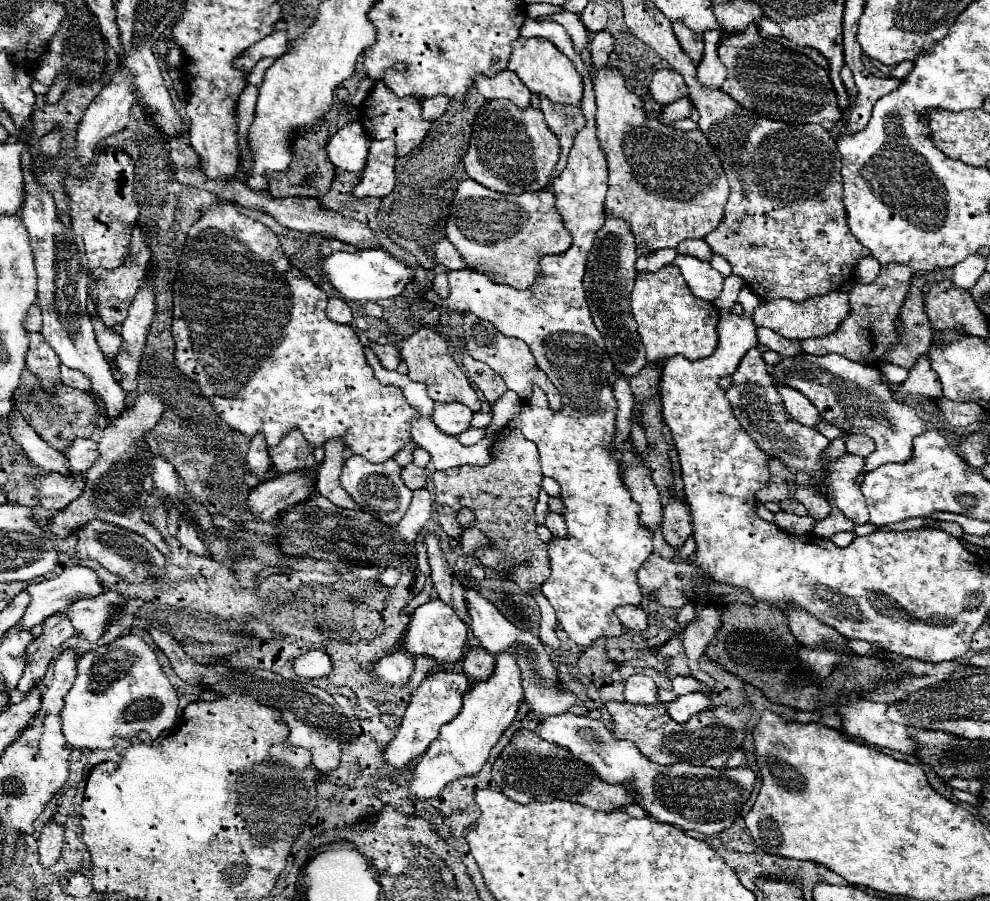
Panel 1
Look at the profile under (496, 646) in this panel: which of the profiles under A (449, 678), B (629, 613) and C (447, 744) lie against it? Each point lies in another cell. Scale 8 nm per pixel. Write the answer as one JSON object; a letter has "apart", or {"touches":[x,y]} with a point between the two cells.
{"A":"apart","B":"apart","C":{"touches":[519,669]}}

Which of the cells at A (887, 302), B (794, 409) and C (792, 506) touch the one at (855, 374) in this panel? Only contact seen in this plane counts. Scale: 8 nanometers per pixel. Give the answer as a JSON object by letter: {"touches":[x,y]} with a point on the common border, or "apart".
{"A":{"touches":[841,355]},"B":{"touches":[803,395]},"C":"apart"}

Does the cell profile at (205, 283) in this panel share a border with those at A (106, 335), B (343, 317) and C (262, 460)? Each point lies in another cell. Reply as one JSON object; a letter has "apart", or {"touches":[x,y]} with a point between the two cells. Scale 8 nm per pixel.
{"A":"apart","B":{"touches":[330,319]},"C":{"touches":[263,437]}}

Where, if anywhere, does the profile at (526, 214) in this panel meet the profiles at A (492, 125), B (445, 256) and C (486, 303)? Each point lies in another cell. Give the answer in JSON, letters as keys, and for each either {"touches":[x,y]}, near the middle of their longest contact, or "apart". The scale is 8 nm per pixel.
{"A":{"touches":[503,192]},"B":{"touches":[456,250]},"C":{"touches":[539,258]}}

